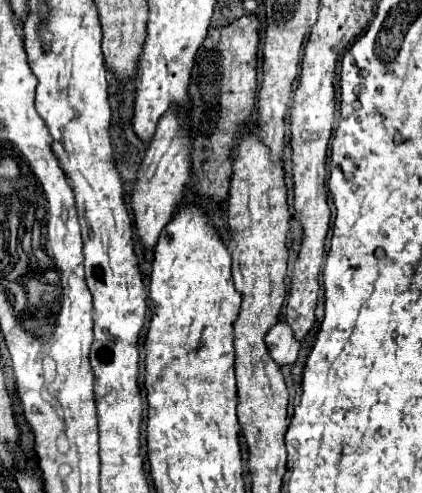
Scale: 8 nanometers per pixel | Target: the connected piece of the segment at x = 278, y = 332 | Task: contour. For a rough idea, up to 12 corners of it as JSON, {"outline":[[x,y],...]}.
{"outline":[[286,322],[274,324],[264,342],[280,364],[294,364],[300,342]]}

